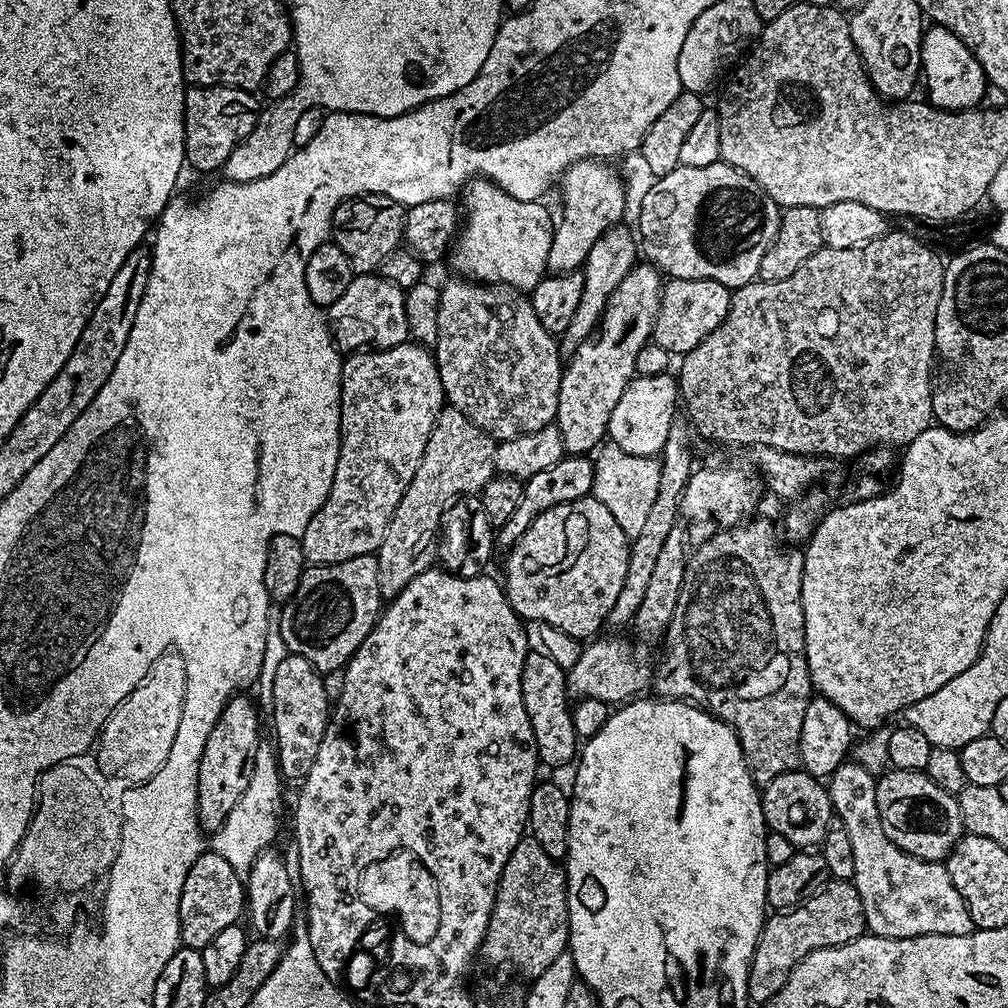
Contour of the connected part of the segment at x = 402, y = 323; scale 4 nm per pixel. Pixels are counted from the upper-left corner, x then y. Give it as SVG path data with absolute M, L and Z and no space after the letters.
M378 274L353 275L342 298L326 309L328 329L341 353L351 354L361 350L393 348L409 339L406 322L405 289L394 286Z

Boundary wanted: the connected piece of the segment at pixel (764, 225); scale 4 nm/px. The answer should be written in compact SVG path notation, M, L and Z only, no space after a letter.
M723 162L710 166L681 164L655 183L640 200L638 248L647 263L672 278L706 278L722 282L730 290L746 286L759 277L762 257L770 250L780 229L782 209L754 178Z

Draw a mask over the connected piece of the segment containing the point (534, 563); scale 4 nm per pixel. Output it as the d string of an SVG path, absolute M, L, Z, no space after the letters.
M591 494L578 498L574 502L566 502L554 506L550 510L546 510L541 516L536 516L534 522L526 530L526 534L522 534L522 538L518 538L518 542L513 544L508 556L504 560L504 576L502 575L502 587L508 596L510 606L520 617L521 621L529 622L528 620L536 620L537 625L549 624L558 630L562 630L566 634L570 634L576 640L581 642L587 641L589 638L595 637L596 632L601 627L605 627L608 615L610 614L610 606L614 606L615 600L618 599L618 594L622 590L622 582L626 578L626 570L628 569L628 550L630 547L630 537L626 535L618 521L610 510L602 504L602 502L595 499Z

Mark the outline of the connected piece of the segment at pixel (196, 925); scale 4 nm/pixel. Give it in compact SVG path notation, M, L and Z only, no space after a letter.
M218 850L201 852L199 858L194 862L194 866L190 866L190 874L186 874L186 882L182 882L182 898L180 899L181 945L185 948L204 948L221 930L226 930L226 926L237 923L245 915L245 912L246 884L237 865Z

